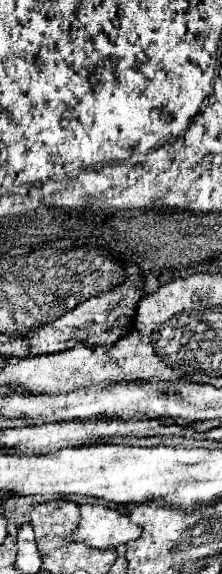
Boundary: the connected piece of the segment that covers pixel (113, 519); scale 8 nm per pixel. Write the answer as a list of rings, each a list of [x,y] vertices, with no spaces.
[[[80,505],[80,523],[72,531],[70,539],[74,543],[84,543],[94,549],[116,549],[118,545],[132,541],[134,537],[140,537],[140,533],[142,533],[140,527],[130,523],[128,517],[124,513],[120,513],[118,509],[110,509],[104,505]]]

